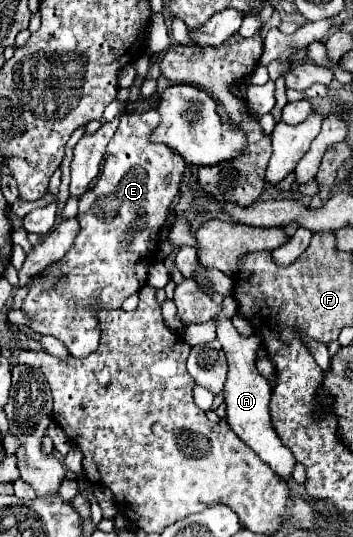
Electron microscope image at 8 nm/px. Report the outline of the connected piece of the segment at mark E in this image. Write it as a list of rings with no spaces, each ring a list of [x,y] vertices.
[[[128,112],[122,116],[116,134],[112,136],[110,144],[106,146],[104,166],[90,190],[86,190],[78,198],[78,224],[80,232],[66,252],[64,258],[52,262],[44,268],[34,284],[30,286],[24,302],[22,312],[28,316],[28,328],[38,332],[40,336],[54,336],[58,338],[74,358],[84,358],[98,348],[100,328],[96,324],[96,312],[88,308],[88,304],[96,304],[100,308],[120,308],[122,302],[140,292],[146,286],[148,268],[154,262],[154,254],[158,252],[158,232],[170,214],[170,204],[174,204],[180,192],[180,180],[184,174],[184,158],[164,146],[154,144],[150,140],[152,130],[160,124],[158,112]]]

